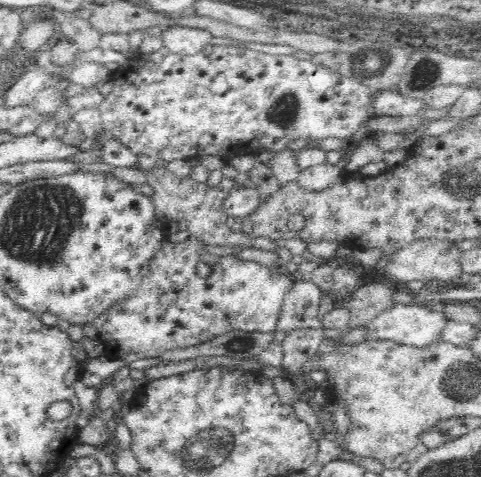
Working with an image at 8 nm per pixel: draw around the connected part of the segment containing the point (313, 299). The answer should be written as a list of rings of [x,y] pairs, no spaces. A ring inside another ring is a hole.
[[[309,279],[296,281],[286,294],[283,307],[273,332],[286,332],[299,328],[324,328],[318,319],[318,309],[324,291]]]

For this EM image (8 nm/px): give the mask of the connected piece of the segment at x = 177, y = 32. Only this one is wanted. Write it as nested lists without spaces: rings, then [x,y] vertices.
[[[168,28],[166,32],[159,33],[162,48],[178,55],[191,55],[210,42],[207,32],[194,28]]]

